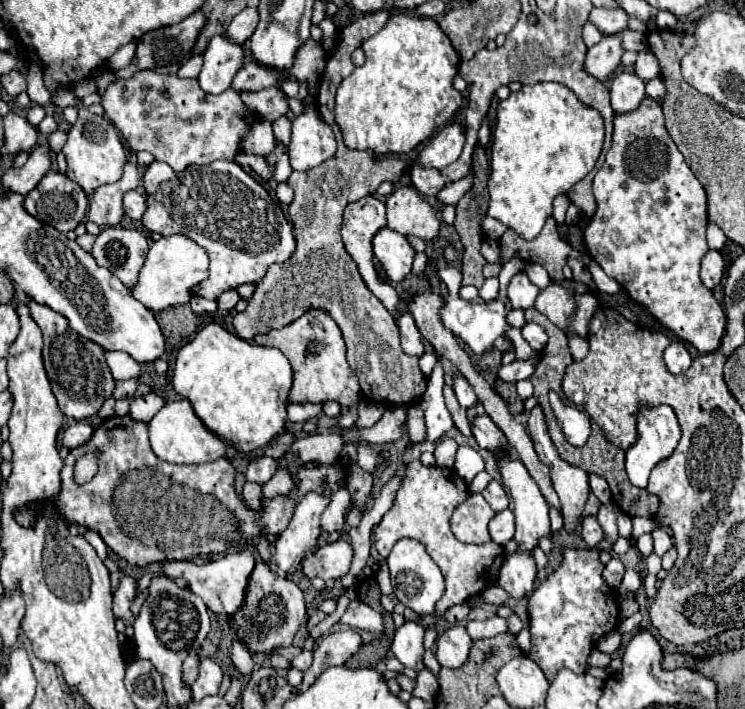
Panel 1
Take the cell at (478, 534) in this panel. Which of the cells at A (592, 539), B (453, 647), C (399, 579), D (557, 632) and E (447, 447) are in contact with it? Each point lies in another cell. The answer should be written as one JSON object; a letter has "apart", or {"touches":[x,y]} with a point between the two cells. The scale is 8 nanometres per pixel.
{"A":"apart","B":"apart","C":"apart","D":"apart","E":"apart"}

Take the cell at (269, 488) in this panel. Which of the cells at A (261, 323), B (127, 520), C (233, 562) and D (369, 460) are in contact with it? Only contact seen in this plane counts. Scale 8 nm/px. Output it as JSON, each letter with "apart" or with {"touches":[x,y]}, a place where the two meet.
{"A":"apart","B":{"touches":[279,496]},"C":"apart","D":"apart"}

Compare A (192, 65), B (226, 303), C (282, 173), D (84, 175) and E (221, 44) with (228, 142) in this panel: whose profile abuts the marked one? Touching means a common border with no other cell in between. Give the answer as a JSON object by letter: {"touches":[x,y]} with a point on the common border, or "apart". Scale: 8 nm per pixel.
{"A":{"touches":[186,77]},"B":"apart","C":"apart","D":{"touches":[117,130]},"E":{"touches":[209,92]}}

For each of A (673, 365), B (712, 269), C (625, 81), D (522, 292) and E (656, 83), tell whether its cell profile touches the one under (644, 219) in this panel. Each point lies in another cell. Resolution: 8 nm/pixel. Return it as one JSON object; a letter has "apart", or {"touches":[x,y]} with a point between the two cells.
{"A":{"touches":[680,340]},"B":{"touches":[699,272]},"C":{"touches":[634,109]},"D":"apart","E":{"touches":[653,98]}}

